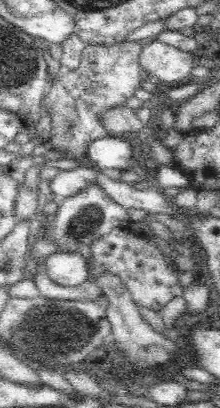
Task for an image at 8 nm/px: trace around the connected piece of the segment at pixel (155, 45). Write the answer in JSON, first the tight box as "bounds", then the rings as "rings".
{"bounds":[138,39,197,84],"rings":[[[153,39],[143,45],[138,62],[148,75],[158,77],[160,82],[180,84],[191,77],[197,59],[191,52]]]}

